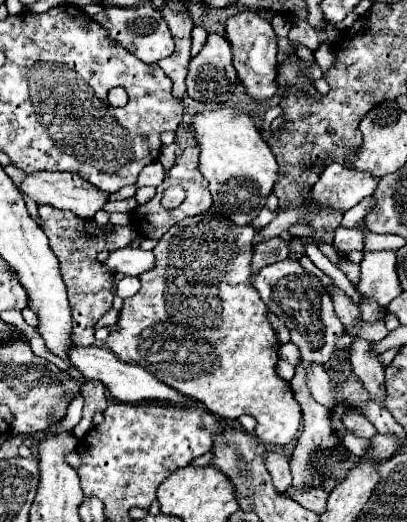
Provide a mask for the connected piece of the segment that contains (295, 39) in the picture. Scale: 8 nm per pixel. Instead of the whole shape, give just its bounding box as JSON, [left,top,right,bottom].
[289,22,321,52]

